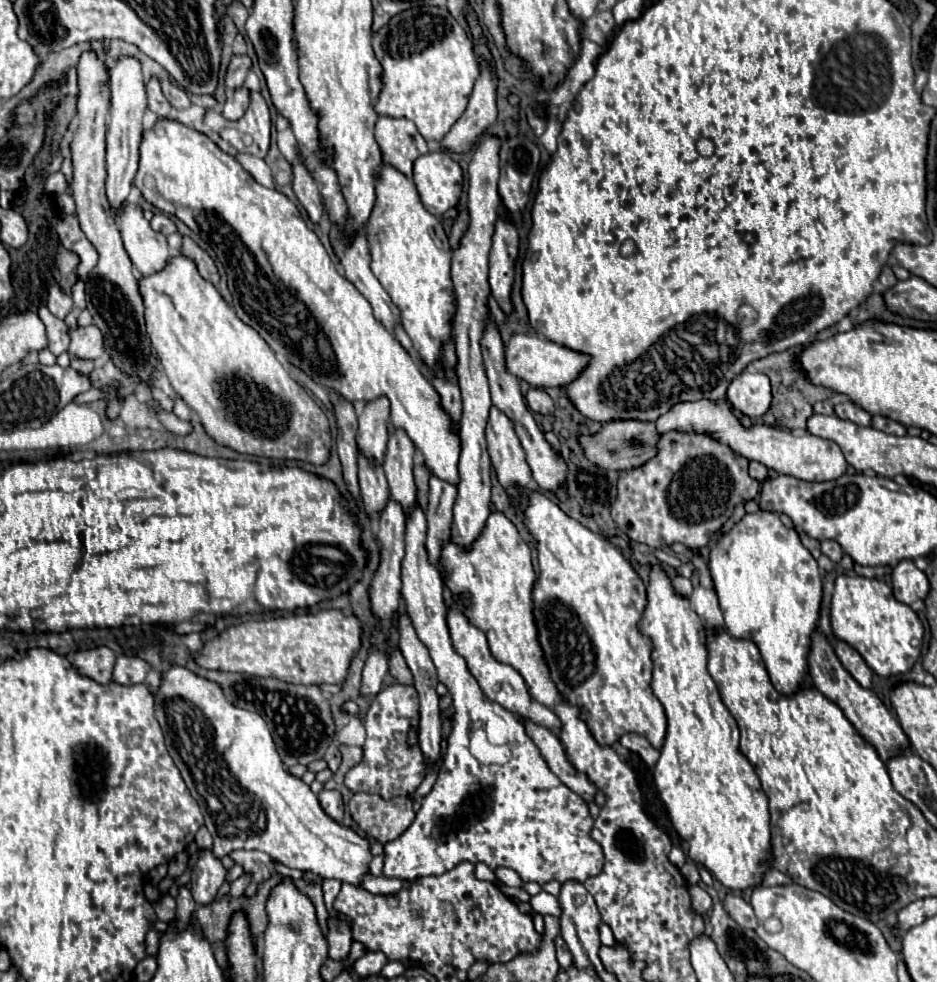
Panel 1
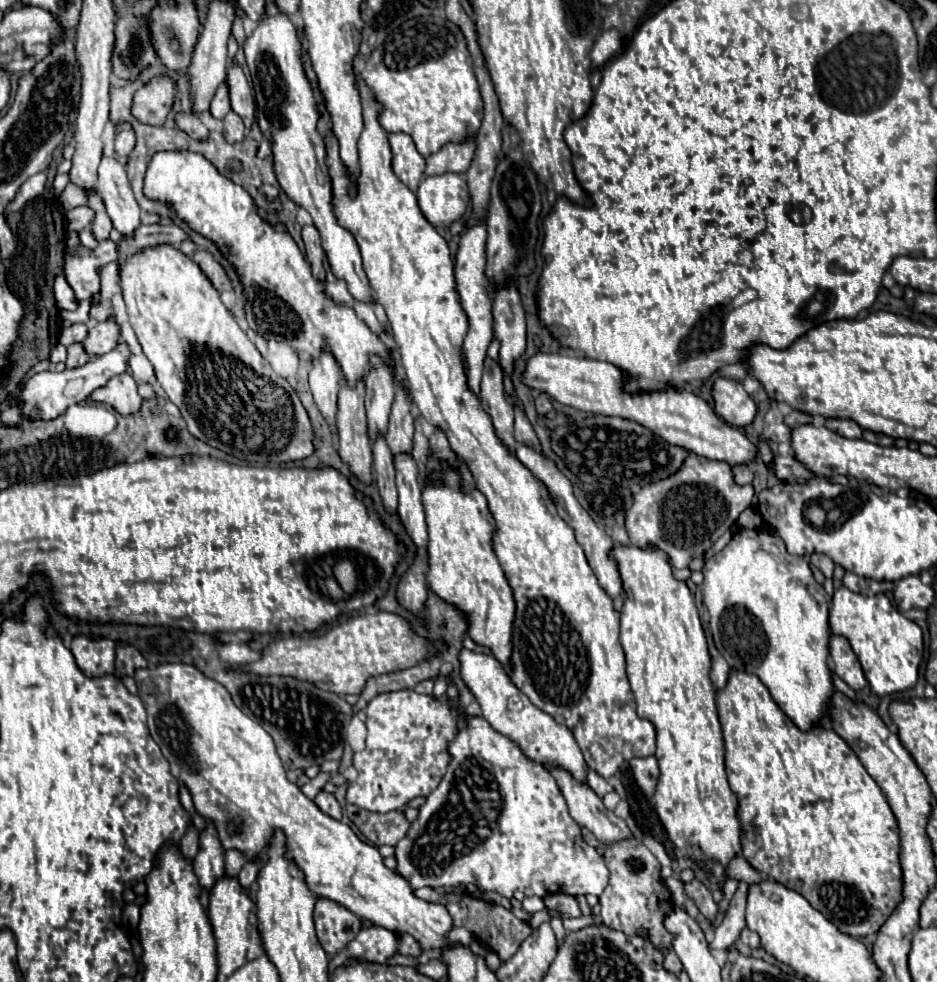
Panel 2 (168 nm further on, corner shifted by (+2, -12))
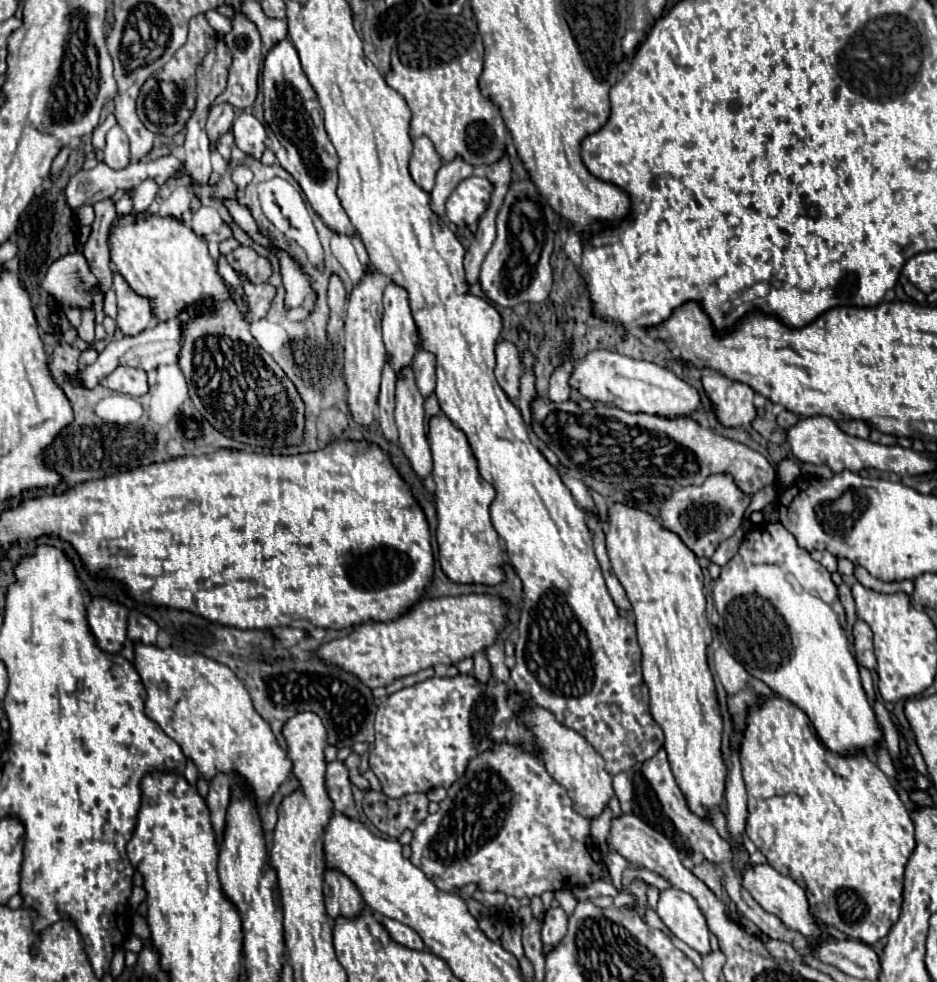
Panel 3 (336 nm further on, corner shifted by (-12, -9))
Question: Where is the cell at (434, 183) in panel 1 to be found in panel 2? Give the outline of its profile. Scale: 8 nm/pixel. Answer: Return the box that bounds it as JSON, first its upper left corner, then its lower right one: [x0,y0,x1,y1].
[416,174,468,226]

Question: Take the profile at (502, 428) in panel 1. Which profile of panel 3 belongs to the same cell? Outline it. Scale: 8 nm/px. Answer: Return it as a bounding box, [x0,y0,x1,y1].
[496,341,522,399]

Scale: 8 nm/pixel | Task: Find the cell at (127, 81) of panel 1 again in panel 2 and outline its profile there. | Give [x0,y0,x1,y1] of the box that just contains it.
[114,120,136,162]

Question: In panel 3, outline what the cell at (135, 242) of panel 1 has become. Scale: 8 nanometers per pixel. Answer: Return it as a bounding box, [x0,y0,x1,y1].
[104,125,130,169]

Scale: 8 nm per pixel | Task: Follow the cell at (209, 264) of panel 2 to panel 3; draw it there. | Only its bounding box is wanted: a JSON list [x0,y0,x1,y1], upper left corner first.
[228,247,272,283]

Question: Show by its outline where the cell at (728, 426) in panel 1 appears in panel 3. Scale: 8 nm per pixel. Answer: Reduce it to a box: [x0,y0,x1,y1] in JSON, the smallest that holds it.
[570,349,700,417]

